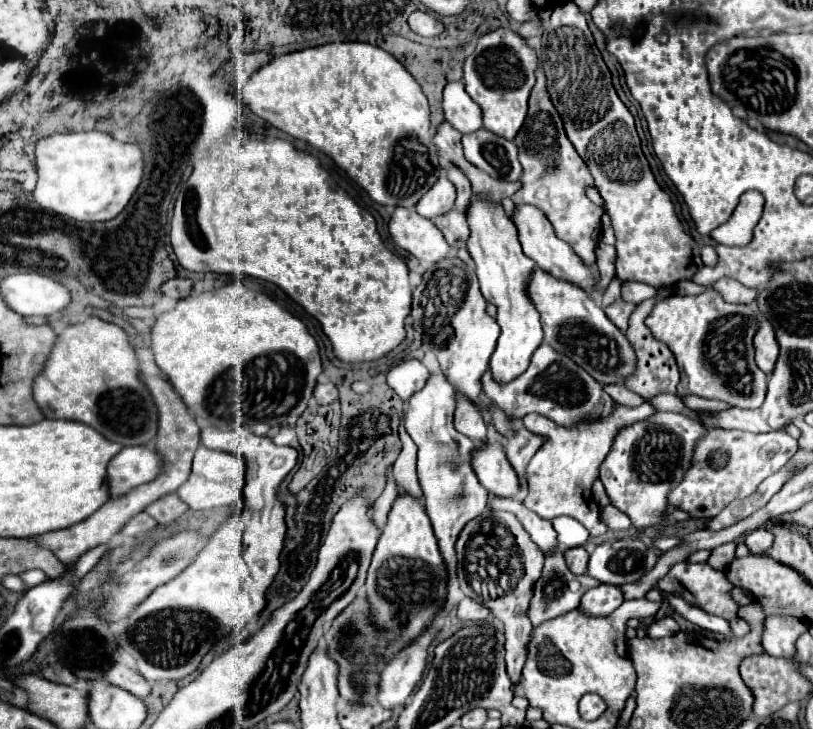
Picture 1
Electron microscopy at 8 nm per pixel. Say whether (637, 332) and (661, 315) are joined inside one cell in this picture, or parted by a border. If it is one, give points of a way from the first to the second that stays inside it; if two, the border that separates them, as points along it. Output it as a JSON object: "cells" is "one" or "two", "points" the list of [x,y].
{"cells":"two","points":[[658,298],[657,303],[654,305],[652,312],[646,317],[645,322],[652,335],[662,343],[665,343],[675,355],[679,370]]}

